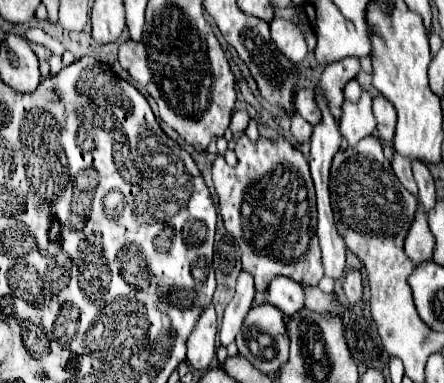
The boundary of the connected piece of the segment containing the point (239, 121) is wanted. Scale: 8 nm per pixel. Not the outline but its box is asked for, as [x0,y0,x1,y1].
[230,110,250,134]

